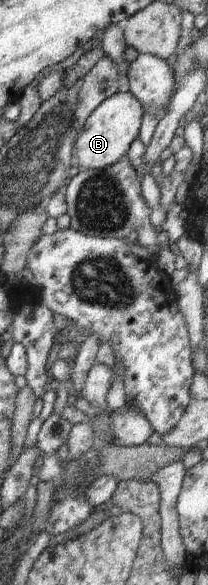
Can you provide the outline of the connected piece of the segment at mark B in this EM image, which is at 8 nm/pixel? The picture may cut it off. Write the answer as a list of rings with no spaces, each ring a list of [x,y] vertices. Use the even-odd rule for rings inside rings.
[[[118,91],[103,100],[86,118],[74,144],[74,159],[78,161],[79,167],[101,169],[125,157],[133,141],[139,137],[143,111],[141,102],[129,91]]]

